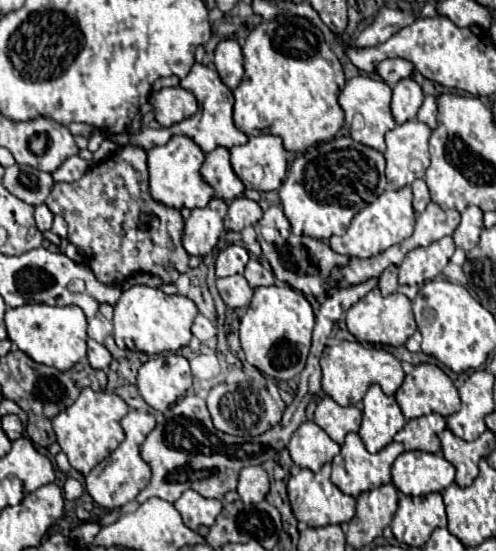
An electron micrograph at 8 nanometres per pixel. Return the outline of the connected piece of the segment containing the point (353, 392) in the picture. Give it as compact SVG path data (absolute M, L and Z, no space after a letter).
M340 341L324 349L320 357L322 389L338 405L358 405L372 383L378 383L386 395L394 395L404 381L400 361L382 347L364 347L358 341Z

